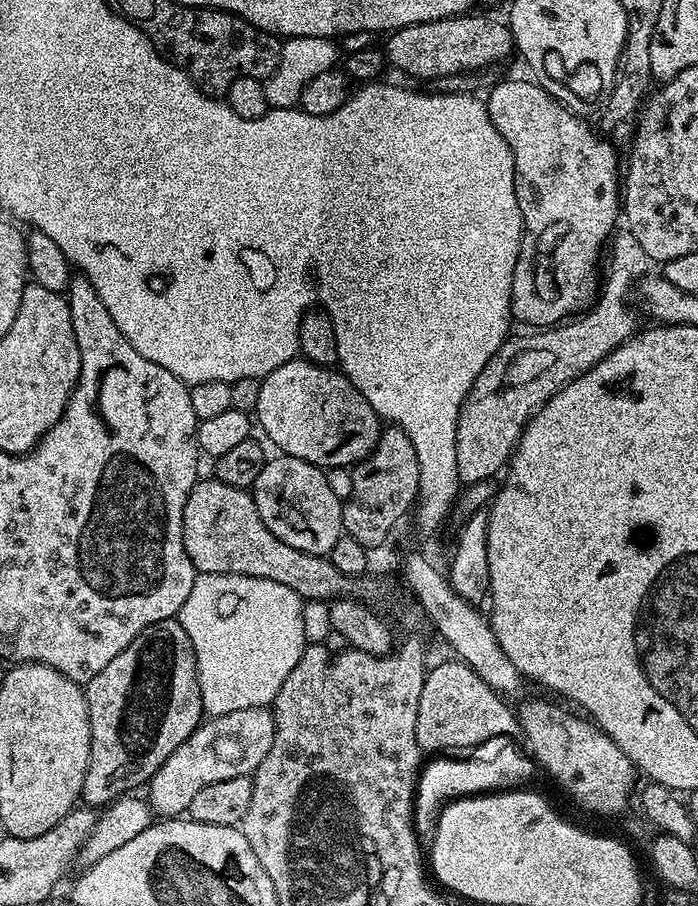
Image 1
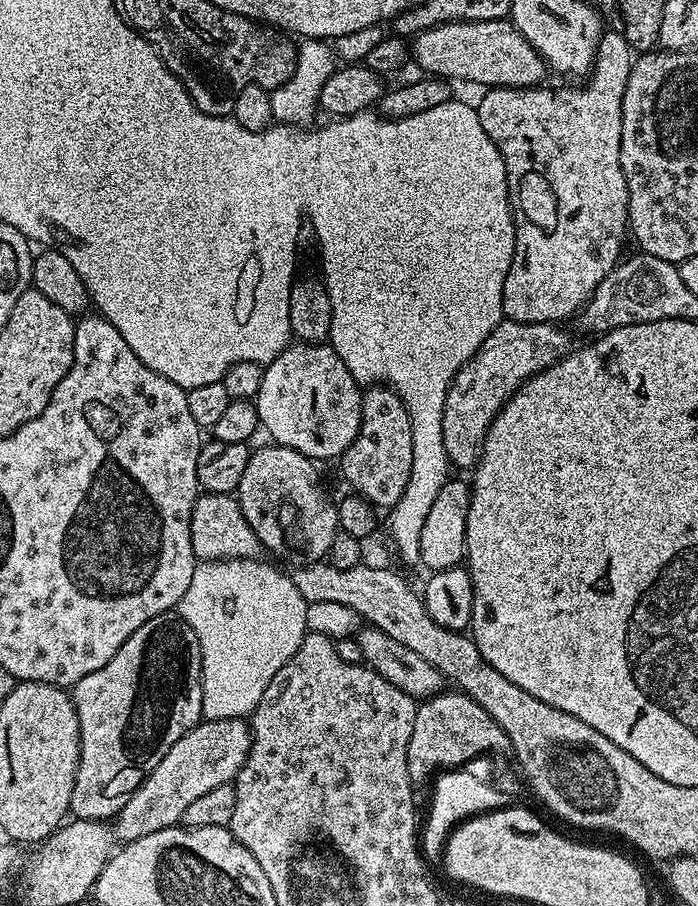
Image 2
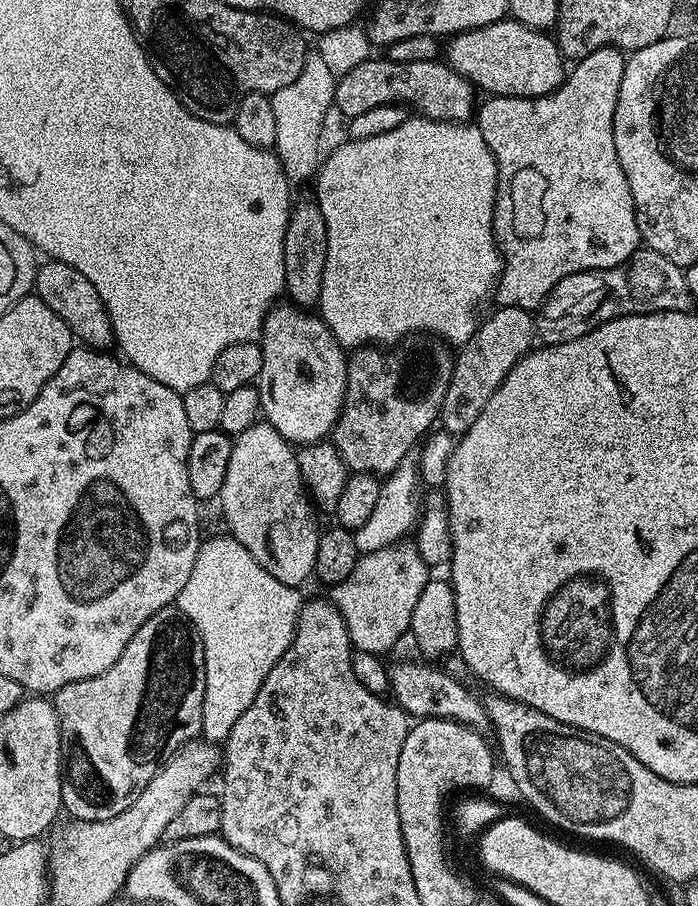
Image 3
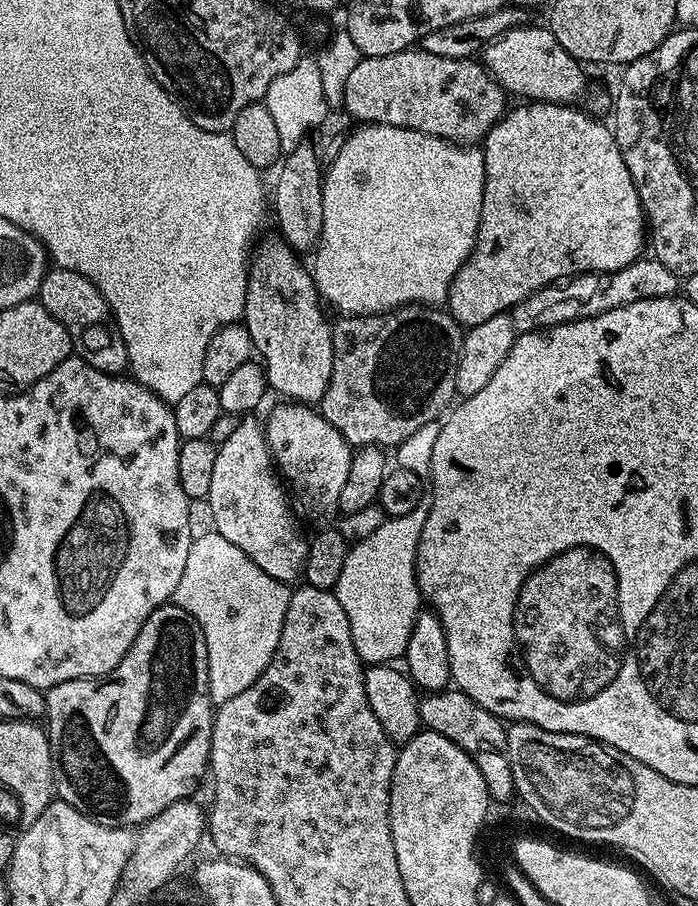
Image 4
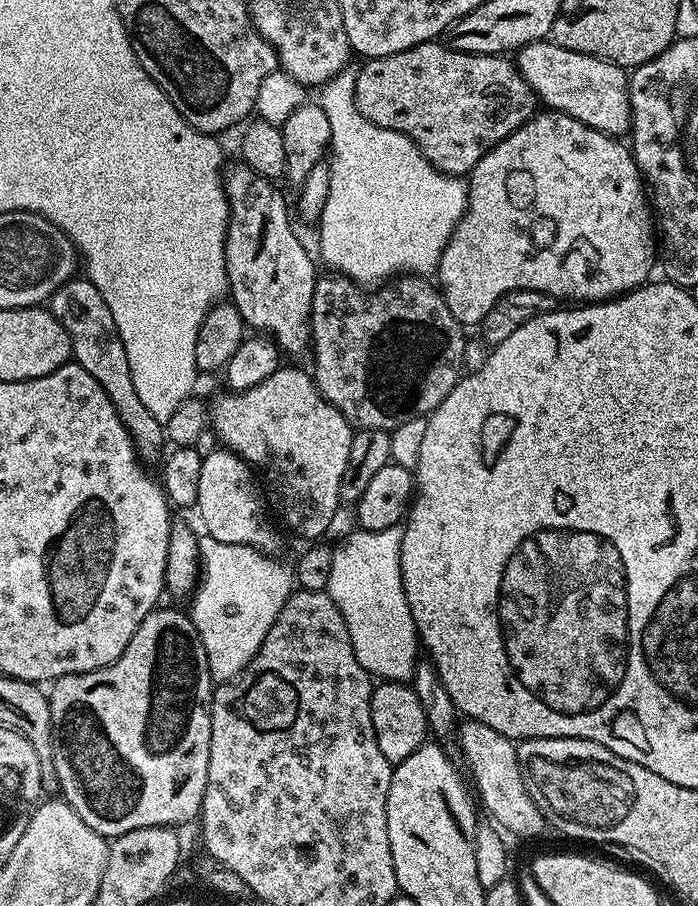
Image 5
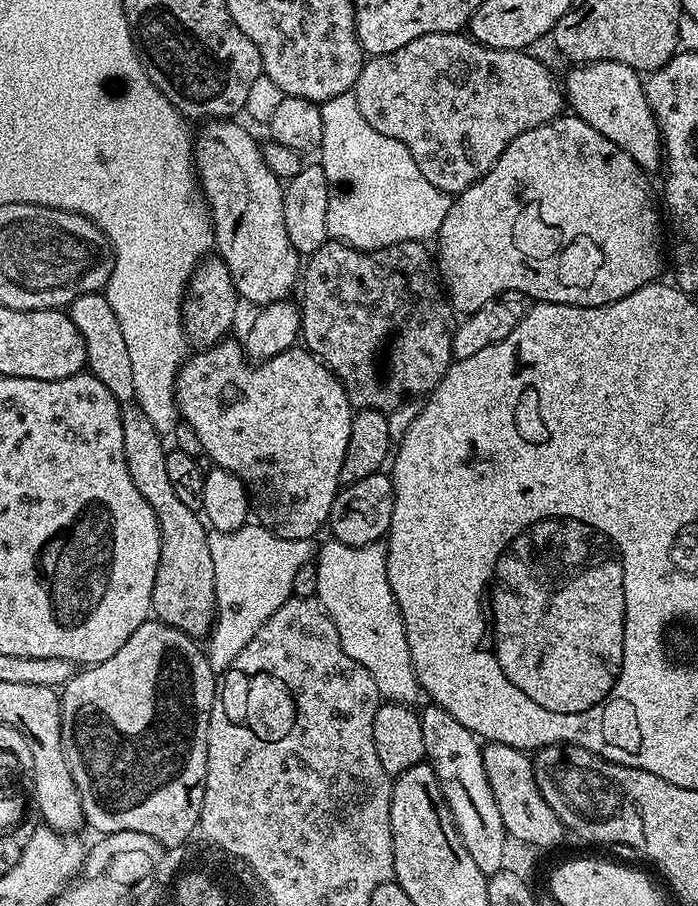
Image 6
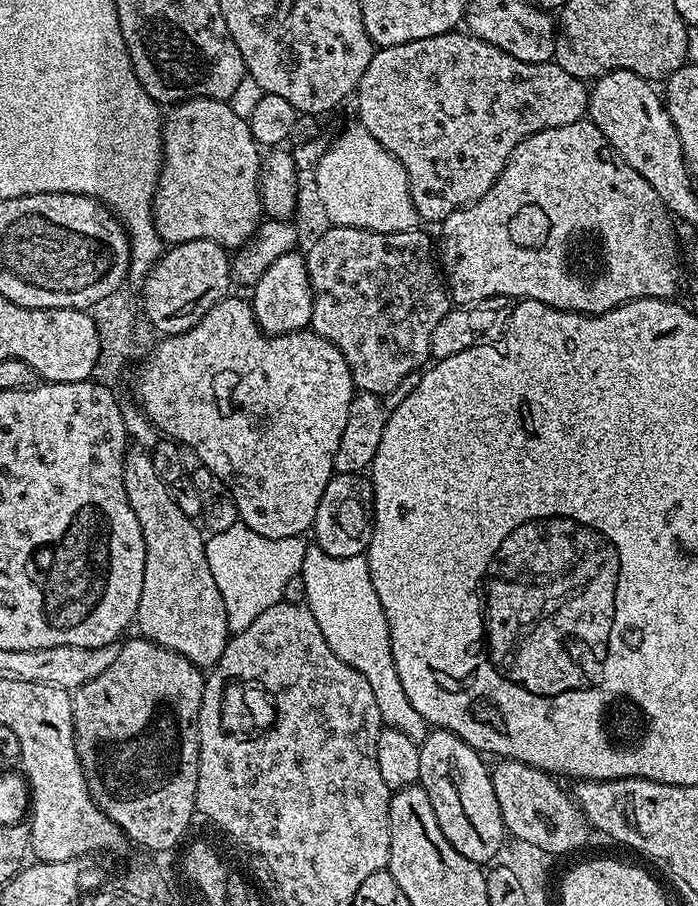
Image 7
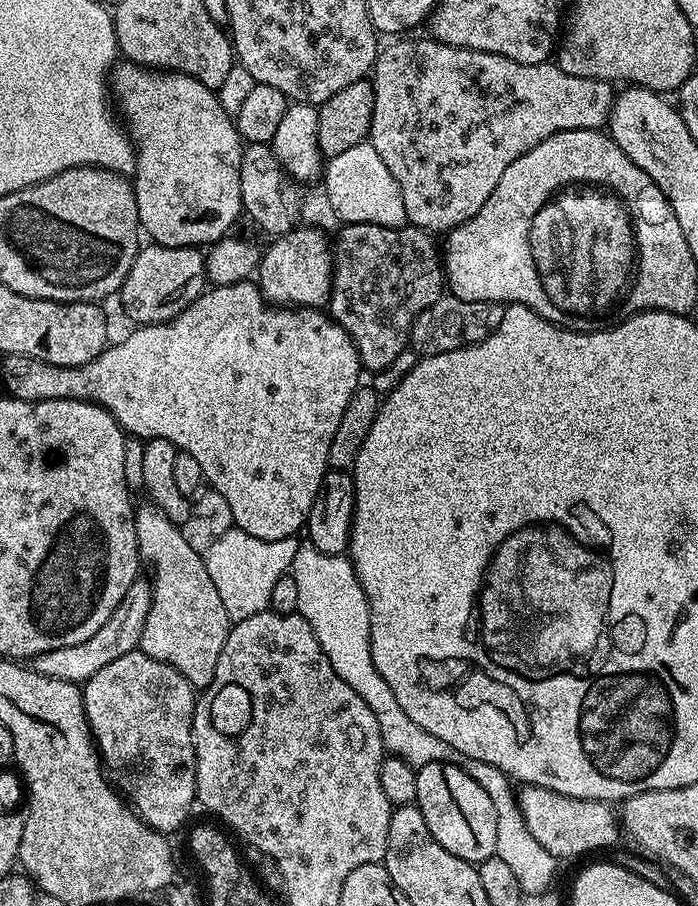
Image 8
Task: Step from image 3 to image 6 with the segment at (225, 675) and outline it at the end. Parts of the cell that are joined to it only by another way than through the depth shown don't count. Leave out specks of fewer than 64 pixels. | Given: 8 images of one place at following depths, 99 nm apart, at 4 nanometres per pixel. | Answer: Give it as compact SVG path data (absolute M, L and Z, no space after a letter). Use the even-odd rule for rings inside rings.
M247 522L232 532L209 531L210 558L214 561L214 590L216 591L216 623L206 637L208 661L218 674L226 669L242 654L246 642L262 630L262 622L278 610L288 599L291 599L295 571L300 566L311 563L318 551L317 543L311 539L278 538L268 528L263 528L259 522Z

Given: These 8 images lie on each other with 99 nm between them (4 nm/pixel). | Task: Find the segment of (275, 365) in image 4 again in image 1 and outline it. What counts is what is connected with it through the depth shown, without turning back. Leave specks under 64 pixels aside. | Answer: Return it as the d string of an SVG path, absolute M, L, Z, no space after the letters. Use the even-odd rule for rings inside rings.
M303 358L278 366L278 370L260 380L258 406L254 416L258 421L259 431L261 428L280 447L278 449L283 455L305 459L323 470L351 469L359 464L374 450L382 431L380 417L372 409L370 402L366 402L366 398L362 398L359 390L348 381L343 371L332 366L313 364L311 360Z

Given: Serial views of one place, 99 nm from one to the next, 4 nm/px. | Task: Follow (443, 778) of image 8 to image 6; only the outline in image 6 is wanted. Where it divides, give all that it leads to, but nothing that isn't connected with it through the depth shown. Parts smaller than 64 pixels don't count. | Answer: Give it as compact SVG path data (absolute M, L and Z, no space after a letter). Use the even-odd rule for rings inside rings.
M433 704L419 713L422 722L422 742L425 759L432 765L435 776L442 786L444 800L450 806L452 819L459 830L463 845L485 876L502 870L502 851L507 836L502 825L502 814L494 800L486 776L484 755L479 739L462 726L452 714Z

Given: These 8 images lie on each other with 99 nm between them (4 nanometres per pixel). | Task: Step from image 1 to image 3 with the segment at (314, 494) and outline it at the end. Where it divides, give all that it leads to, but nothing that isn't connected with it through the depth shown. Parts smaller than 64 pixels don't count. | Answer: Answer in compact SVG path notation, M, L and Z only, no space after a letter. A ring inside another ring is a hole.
M257 422L233 439L226 477L218 497L219 504L229 535L249 550L254 560L268 574L272 574L284 585L297 588L308 578L311 579L316 568L320 526L317 526L312 516L314 506L301 478L295 449L267 422Z

